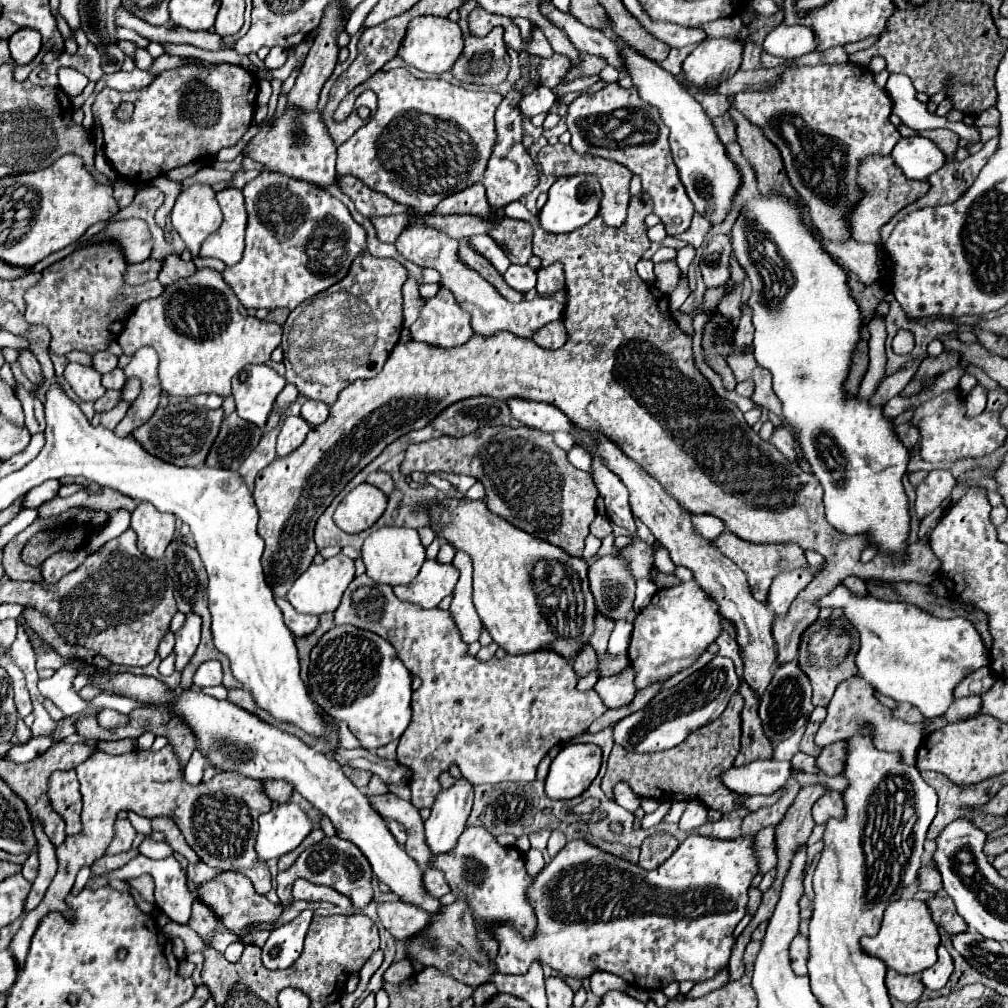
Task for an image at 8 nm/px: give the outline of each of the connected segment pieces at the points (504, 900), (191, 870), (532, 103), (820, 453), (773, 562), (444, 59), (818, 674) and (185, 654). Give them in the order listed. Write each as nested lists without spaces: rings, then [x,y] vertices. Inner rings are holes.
[[[467,826],[459,836],[459,844],[455,844],[455,848],[443,856],[435,856],[435,864],[431,864],[431,868],[445,872],[445,880],[457,900],[467,900],[467,904],[471,904],[475,930],[479,932],[479,946],[483,952],[487,952],[487,956],[491,956],[491,960],[495,960],[499,952],[499,944],[491,932],[493,926],[509,924],[525,940],[535,936],[537,916],[527,898],[533,876],[527,874],[523,854],[515,846],[501,846],[485,828]]]
[[[189,864],[187,868],[187,876],[190,878],[196,885],[201,884],[212,878],[217,878],[219,872],[207,864]]]
[[[535,84],[531,88],[527,88],[527,92],[523,92],[523,100],[521,100],[521,112],[529,118],[541,114],[541,112],[549,112],[551,106],[555,104],[555,94],[541,86]]]
[[[759,196],[759,200],[751,200],[749,206],[739,214],[739,218],[733,224],[731,230],[731,246],[733,246],[733,256],[735,260],[741,264],[741,268],[745,270],[749,282],[751,282],[751,296],[747,300],[747,306],[753,310],[753,326],[755,326],[755,338],[753,338],[753,348],[755,348],[755,360],[759,366],[767,368],[773,374],[773,390],[779,396],[781,404],[783,404],[783,422],[785,426],[793,432],[803,458],[807,460],[807,464],[811,466],[813,476],[819,480],[819,484],[823,486],[825,494],[823,494],[823,502],[825,502],[825,512],[827,512],[827,520],[845,534],[861,534],[861,532],[869,532],[869,542],[877,542],[881,552],[895,552],[901,554],[905,550],[905,540],[909,534],[909,512],[907,512],[907,496],[903,494],[903,484],[901,478],[905,474],[907,462],[909,462],[909,450],[903,446],[903,442],[899,440],[895,426],[893,426],[893,418],[885,416],[883,408],[885,404],[871,404],[871,400],[861,400],[857,396],[847,396],[845,390],[845,380],[849,376],[849,368],[851,368],[851,356],[855,352],[855,344],[859,344],[861,340],[861,328],[859,328],[859,308],[855,308],[855,300],[851,300],[851,292],[847,292],[847,274],[843,272],[843,268],[839,266],[839,262],[823,248],[823,244],[819,240],[815,240],[815,232],[807,232],[807,228],[803,228],[803,216],[799,216],[799,208],[795,208],[795,204],[791,204],[791,200],[779,200],[779,196]]]
[[[723,532],[711,544],[719,552],[723,552],[723,556],[727,556],[733,564],[737,564],[741,568],[741,572],[747,576],[751,594],[759,602],[765,602],[765,598],[767,598],[769,586],[771,586],[773,578],[777,576],[777,564],[783,564],[783,570],[795,570],[795,568],[807,566],[807,560],[803,556],[803,550],[797,544],[753,544],[753,542],[741,540],[733,532]]]
[[[419,16],[409,22],[407,34],[399,46],[399,56],[409,66],[415,66],[421,72],[441,74],[455,64],[461,50],[463,50],[463,38],[457,22],[451,22],[449,18],[437,18],[437,16]]]
[[[799,648],[799,662],[801,668],[805,670],[805,674],[811,680],[813,686],[813,704],[815,706],[827,706],[833,698],[835,688],[857,674],[855,662],[853,662],[853,652],[847,654],[847,660],[839,662],[839,668],[811,668],[811,664],[807,664],[807,648]]]
[[[187,612],[183,626],[175,632],[175,654],[177,654],[177,670],[183,670],[189,658],[195,654],[201,636],[201,616]]]

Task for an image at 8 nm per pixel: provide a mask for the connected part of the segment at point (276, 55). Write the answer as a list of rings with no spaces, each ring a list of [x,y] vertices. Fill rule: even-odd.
[[[275,46],[275,48],[271,48],[271,52],[265,58],[265,66],[267,68],[281,68],[285,64],[285,60],[287,60],[287,50]]]

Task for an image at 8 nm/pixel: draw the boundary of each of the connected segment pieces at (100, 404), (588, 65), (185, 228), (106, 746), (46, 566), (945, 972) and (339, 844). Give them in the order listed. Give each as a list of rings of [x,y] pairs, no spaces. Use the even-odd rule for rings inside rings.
[[[107,390],[107,392],[105,392],[105,394],[95,402],[95,412],[111,410],[111,408],[117,404],[119,396],[121,396],[121,392],[117,392],[117,390]]]
[[[581,54],[579,56],[579,64],[573,64],[571,70],[567,72],[567,76],[563,78],[565,82],[577,80],[581,76],[591,76],[591,74],[599,74],[603,68],[607,66],[607,60],[599,58],[599,56],[591,56],[591,54]]]
[[[195,184],[181,192],[173,206],[171,220],[173,228],[179,232],[191,254],[197,256],[203,240],[223,222],[223,214],[215,200],[213,188]]]
[[[125,738],[125,740],[115,740],[115,742],[99,742],[97,748],[107,754],[127,754],[131,750],[137,750],[137,742]]]
[[[75,550],[75,552],[57,552],[55,556],[47,558],[41,566],[41,572],[43,572],[43,580],[47,584],[53,584],[55,580],[59,580],[61,576],[69,574],[71,570],[75,570],[83,560],[87,558],[87,552],[85,550]]]
[[[939,946],[937,948],[937,964],[933,964],[931,968],[927,968],[923,974],[921,974],[921,982],[925,984],[925,988],[929,990],[939,990],[947,984],[951,972],[953,972],[953,960],[949,956],[949,952],[945,950],[945,946]]]
[[[325,836],[319,844],[313,844],[311,848],[303,850],[291,868],[277,874],[277,896],[283,904],[291,902],[293,880],[305,878],[313,884],[331,886],[339,894],[345,894],[355,906],[367,906],[373,900],[371,876],[373,876],[371,864],[363,856],[363,852],[359,852],[359,848],[355,848],[355,844],[351,844],[349,840],[343,840],[339,836],[331,836],[331,838]]]

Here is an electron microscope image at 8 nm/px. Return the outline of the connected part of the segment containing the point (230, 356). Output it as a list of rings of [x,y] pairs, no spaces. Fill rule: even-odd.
[[[203,268],[197,270],[195,276],[187,280],[179,280],[179,284],[169,284],[163,290],[163,296],[155,300],[145,300],[135,308],[129,316],[125,330],[119,334],[117,342],[123,348],[123,354],[133,354],[141,346],[153,346],[159,354],[159,380],[163,390],[173,396],[193,396],[193,394],[231,394],[231,378],[245,366],[245,364],[265,364],[271,352],[281,344],[281,326],[277,322],[259,320],[247,312],[235,300],[235,292],[223,280],[221,272]]]

